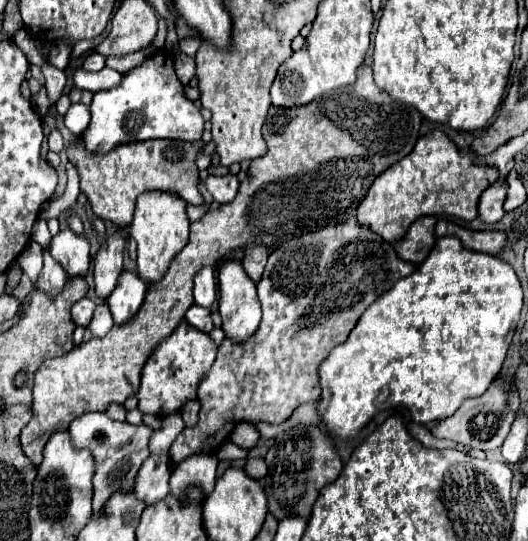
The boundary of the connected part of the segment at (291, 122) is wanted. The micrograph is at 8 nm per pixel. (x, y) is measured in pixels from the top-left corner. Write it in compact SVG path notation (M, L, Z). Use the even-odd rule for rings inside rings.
M368 66L358 68L358 78L352 86L334 90L334 94L328 94L326 98L318 98L310 102L310 106L298 110L278 110L272 106L266 124L262 128L264 140L268 144L268 154L250 162L248 176L242 182L232 204L220 206L216 212L208 212L200 220L190 224L188 244L182 248L178 258L174 258L174 262L170 264L166 278L162 278L158 286L150 286L146 294L146 302L142 304L138 318L134 318L134 324L124 326L122 330L110 330L110 334L102 340L92 338L88 342L82 342L68 354L44 362L38 368L34 378L32 420L28 422L28 426L22 428L20 434L24 454L34 464L42 462L42 450L46 442L50 440L52 434L64 430L68 422L84 416L86 412L104 412L112 402L124 404L126 398L138 392L140 374L146 364L146 358L150 358L154 348L176 330L176 326L184 320L184 314L192 306L190 298L192 298L194 276L202 268L216 266L218 262L230 258L240 260L248 246L262 244L268 248L268 252L274 252L290 238L302 236L322 226L340 224L356 216L356 208L368 194L372 182L384 170L388 170L390 166L394 166L396 162L400 162L404 156L412 152L418 140L420 124L422 124L422 116L416 110L410 112L410 106L402 106L400 102L394 102L386 92L378 90L372 78L372 68Z

